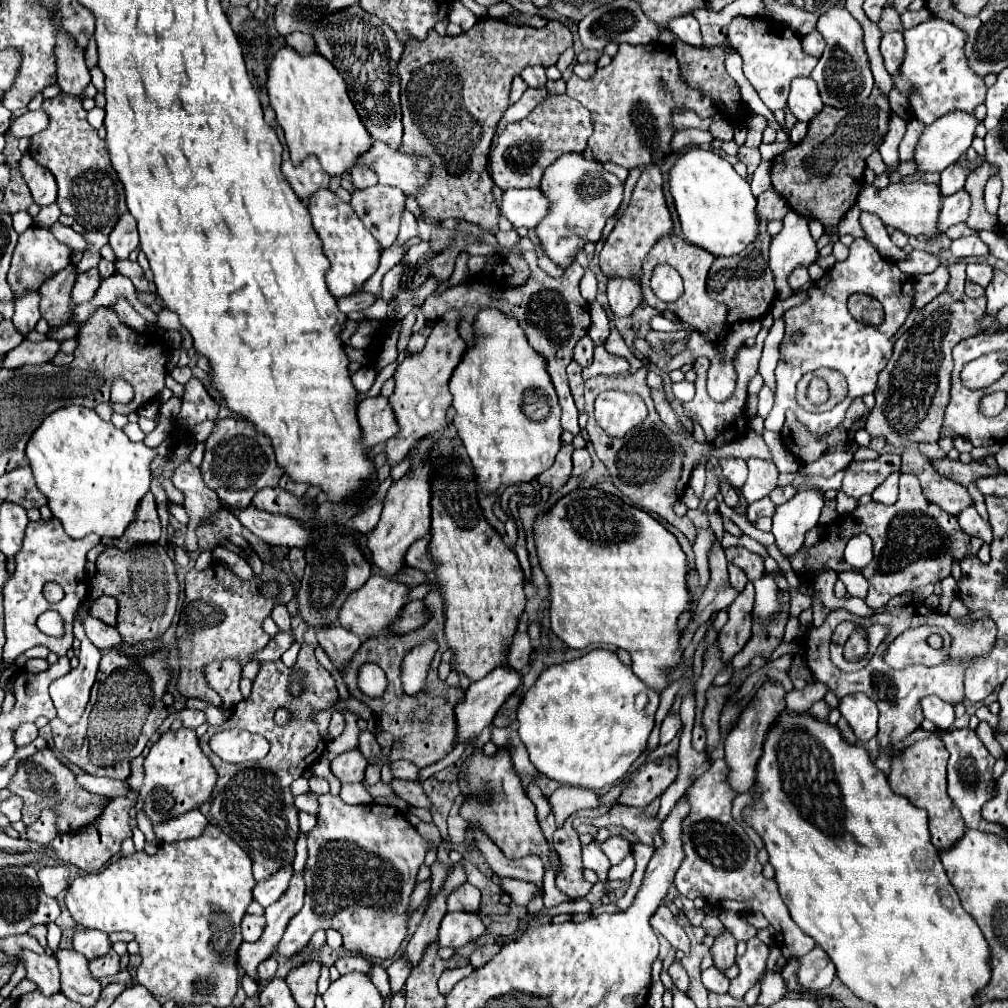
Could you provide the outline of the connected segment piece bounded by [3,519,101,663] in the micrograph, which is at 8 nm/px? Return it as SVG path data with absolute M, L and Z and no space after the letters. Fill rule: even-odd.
M41 519L41 521L27 525L23 547L15 555L17 569L3 587L5 635L7 635L7 643L3 647L3 661L5 663L15 663L15 659L19 655L23 655L27 649L31 649L35 645L45 645L49 651L53 651L57 655L65 655L71 649L71 645L73 645L73 619L75 619L77 609L81 607L81 603L89 595L89 577L85 571L87 551L91 547L95 547L99 541L101 541L99 535L87 535L83 539L71 539L69 535L65 535L63 527L61 527L61 523L57 523L57 519L51 519L51 521ZM49 581L59 583L65 591L65 597L55 605L47 603L47 599L43 597L43 585ZM47 609L59 611L65 619L65 635L61 639L55 639L55 637L41 633L35 625L37 617Z

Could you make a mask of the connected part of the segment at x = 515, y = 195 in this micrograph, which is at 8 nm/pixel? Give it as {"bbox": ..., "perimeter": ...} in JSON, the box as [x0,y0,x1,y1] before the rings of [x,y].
{"bbox":[499,189,549,229],"perimeter":[[[507,189],[503,191],[499,209],[515,229],[535,229],[545,211],[549,211],[549,205],[539,189]]]}

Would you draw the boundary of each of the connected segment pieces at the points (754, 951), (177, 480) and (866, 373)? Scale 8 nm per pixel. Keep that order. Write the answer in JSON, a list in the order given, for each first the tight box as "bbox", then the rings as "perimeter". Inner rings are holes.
[{"bbox":[729,937,769,999],"perimeter":[[[757,937],[747,941],[747,951],[743,957],[737,957],[739,965],[739,977],[731,979],[729,995],[735,999],[743,999],[743,995],[751,989],[751,985],[757,983],[757,979],[767,971],[767,955],[769,947],[761,943]]]},{"bbox":[173,461,219,529],"perimeter":[[[189,461],[177,467],[173,475],[173,485],[185,493],[185,509],[191,517],[189,529],[195,529],[203,519],[211,517],[219,509],[217,493],[205,487],[199,467],[193,467]]]},{"bbox":[765,239,913,435],"perimeter":[[[855,239],[849,247],[849,257],[845,261],[839,261],[821,277],[819,281],[813,281],[809,287],[809,299],[803,305],[797,305],[785,313],[785,325],[787,331],[805,331],[801,339],[795,339],[793,343],[785,343],[781,349],[781,359],[775,369],[777,377],[777,393],[775,393],[775,405],[771,415],[765,419],[765,429],[769,431],[781,431],[783,417],[779,417],[777,407],[797,409],[797,383],[805,373],[811,373],[819,367],[835,369],[847,377],[849,383],[849,395],[825,413],[807,413],[805,409],[797,409],[797,417],[801,423],[809,427],[809,431],[817,435],[827,435],[831,429],[841,423],[841,411],[847,411],[849,403],[855,397],[863,397],[867,393],[873,393],[877,387],[877,375],[889,361],[889,355],[893,353],[893,339],[897,337],[899,327],[905,323],[907,315],[913,309],[913,279],[899,271],[899,267],[893,261],[883,259],[877,249],[865,241]],[[853,293],[865,293],[875,299],[879,299],[885,307],[885,321],[881,325],[865,325],[863,321],[857,321],[847,311],[847,299]]]}]

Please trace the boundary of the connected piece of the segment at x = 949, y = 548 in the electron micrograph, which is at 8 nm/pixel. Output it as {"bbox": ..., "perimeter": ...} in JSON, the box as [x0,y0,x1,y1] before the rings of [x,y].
{"bbox":[789,473,983,609],"perimeter":[[[903,473],[899,479],[899,499],[895,505],[883,505],[877,501],[857,505],[849,515],[833,521],[813,547],[801,547],[789,557],[793,571],[799,577],[815,577],[817,573],[829,569],[835,573],[847,571],[847,563],[843,559],[847,535],[859,533],[867,533],[873,539],[875,557],[867,567],[861,569],[869,581],[869,595],[865,601],[871,609],[883,609],[885,603],[899,593],[909,593],[915,587],[937,583],[939,579],[949,577],[953,557],[963,559],[965,555],[975,555],[983,545],[981,539],[959,529],[957,517],[949,515],[923,495],[915,475]]]}

